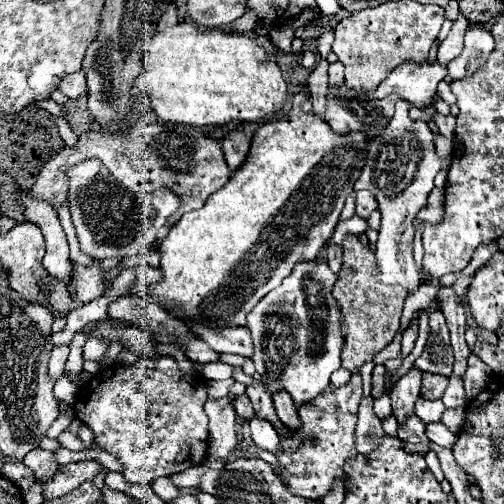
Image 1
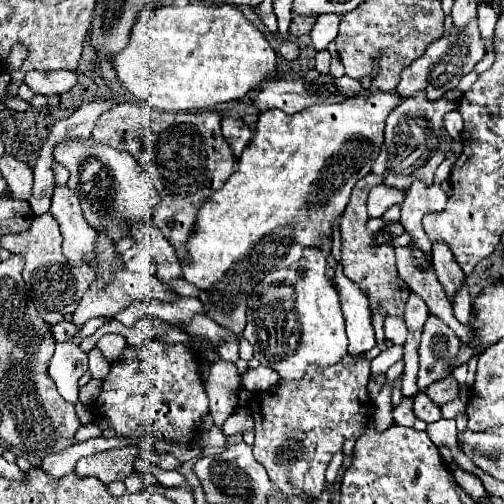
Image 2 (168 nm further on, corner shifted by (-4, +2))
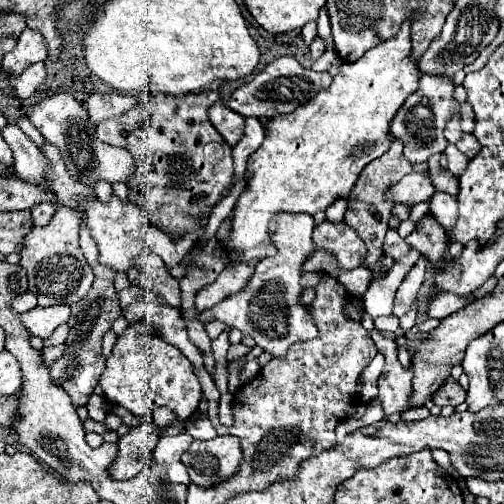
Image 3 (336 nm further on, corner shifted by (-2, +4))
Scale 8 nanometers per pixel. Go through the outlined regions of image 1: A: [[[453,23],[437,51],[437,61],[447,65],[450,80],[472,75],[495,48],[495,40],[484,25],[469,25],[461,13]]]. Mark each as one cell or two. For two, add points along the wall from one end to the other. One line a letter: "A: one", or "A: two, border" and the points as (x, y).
A: two, border (469, 25), (464, 33), (461, 52), (447, 65)

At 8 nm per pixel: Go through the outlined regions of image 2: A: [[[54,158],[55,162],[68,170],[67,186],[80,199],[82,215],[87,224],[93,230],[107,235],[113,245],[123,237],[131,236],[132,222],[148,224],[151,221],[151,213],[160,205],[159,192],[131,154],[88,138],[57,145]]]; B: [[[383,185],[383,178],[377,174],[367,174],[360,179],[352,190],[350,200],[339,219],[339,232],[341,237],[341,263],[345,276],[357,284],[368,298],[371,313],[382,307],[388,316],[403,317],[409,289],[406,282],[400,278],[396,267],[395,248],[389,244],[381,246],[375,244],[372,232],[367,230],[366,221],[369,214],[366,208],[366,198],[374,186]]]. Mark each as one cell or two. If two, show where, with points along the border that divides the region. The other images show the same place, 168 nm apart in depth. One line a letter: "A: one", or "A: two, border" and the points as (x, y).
A: one
B: one

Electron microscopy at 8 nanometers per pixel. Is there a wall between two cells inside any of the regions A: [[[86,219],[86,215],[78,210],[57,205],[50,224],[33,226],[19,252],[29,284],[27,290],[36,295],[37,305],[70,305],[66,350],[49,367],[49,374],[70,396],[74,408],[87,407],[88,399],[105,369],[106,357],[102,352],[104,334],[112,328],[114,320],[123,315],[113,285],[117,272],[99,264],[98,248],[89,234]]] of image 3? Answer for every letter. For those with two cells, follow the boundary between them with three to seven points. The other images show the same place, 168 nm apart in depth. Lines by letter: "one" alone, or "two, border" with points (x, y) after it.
A: two, border (83, 214), (78, 231), (79, 249), (89, 264), (94, 279), (89, 290), (70, 305)

